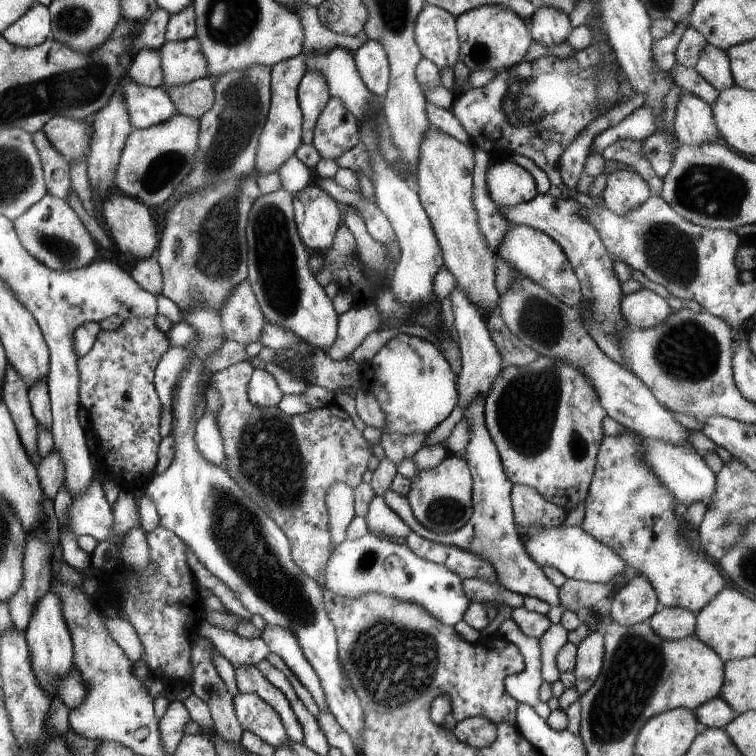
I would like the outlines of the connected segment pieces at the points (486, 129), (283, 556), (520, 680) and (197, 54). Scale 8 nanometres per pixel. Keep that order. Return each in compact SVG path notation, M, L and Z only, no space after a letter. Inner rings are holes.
M593 44L581 52L573 52L565 58L541 56L533 62L521 62L509 70L499 72L481 88L469 88L455 94L451 102L451 114L459 122L461 130L469 136L471 146L483 150L487 156L513 158L521 156L541 168L551 186L547 192L557 198L567 198L569 190L561 182L557 170L557 158L563 148L597 118L593 110L593 68L603 60L617 64L611 48Z
M201 308L183 318L183 322L191 324L199 332L199 342L189 346L193 350L193 360L181 372L179 384L175 388L175 422L171 426L175 458L165 472L153 476L153 482L149 482L143 492L157 510L159 528L169 530L181 538L197 562L233 592L249 618L259 616L265 626L283 628L293 634L301 654L319 680L327 712L339 722L343 730L347 730L359 748L361 704L353 692L353 684L347 680L337 660L337 636L325 610L323 586L293 562L289 538L285 538L277 524L273 524L273 520L255 502L251 502L241 486L229 478L229 470L225 470L225 466L209 464L205 458L201 458L197 446L193 444L197 422L191 420L191 408L201 388L201 362L213 348L225 342L221 316Z
M509 618L501 624L501 630L497 632L497 636L501 636L503 640L511 642L511 646L517 646L523 660L525 660L525 670L521 674L513 674L513 676L505 676L503 678L503 688L505 692L523 704L533 706L533 710L545 720L551 710L547 708L547 704L541 704L541 700L537 698L537 690L543 684L543 652L541 652L541 644L537 638L525 636L517 624Z
M195 38L185 42L165 42L157 56L163 74L161 88L167 94L173 88L185 88L185 84L193 84L193 80L207 78L205 54L201 54L201 42Z

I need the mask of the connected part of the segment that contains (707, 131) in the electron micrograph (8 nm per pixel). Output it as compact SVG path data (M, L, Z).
M679 86L679 96L673 108L673 130L681 142L701 144L713 142L717 138L713 112L705 100Z

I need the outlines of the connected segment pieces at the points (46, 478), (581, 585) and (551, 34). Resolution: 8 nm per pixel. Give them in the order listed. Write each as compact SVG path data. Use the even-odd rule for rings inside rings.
M61 448L49 450L49 454L41 456L41 462L37 466L37 478L41 484L41 490L53 498L57 488L61 488L61 482L65 480L65 458L61 456Z
M567 580L561 588L559 588L559 596L561 596L561 606L565 606L565 610L579 610L583 606L595 606L597 600L601 600L603 596L607 598L607 594L615 588L615 584L585 584L585 582L577 582L577 580Z
M541 6L529 18L529 34L531 40L545 42L545 44L559 44L571 32L569 16L565 10L553 6Z

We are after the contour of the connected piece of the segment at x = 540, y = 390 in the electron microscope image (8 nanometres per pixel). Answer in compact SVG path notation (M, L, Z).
M543 356L525 368L503 368L489 384L485 400L485 424L493 446L499 452L507 482L511 486L533 488L545 502L561 508L565 514L577 506L583 506L587 498L603 436L603 416L607 414L597 402L593 388L589 388L589 384L585 384L585 380L581 380L581 376L577 376L577 372L573 372L573 368L569 368L565 362Z

